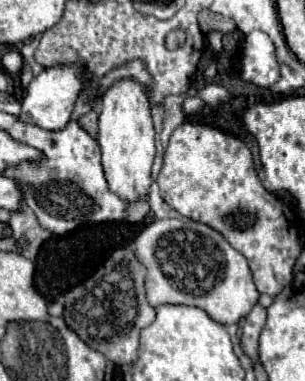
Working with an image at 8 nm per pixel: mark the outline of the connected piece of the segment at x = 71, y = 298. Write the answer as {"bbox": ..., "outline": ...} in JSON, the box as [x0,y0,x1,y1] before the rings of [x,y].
{"bbox":[64,249,154,365],"outline":[[[116,249],[102,269],[88,277],[82,285],[70,289],[64,299],[64,319],[82,341],[104,353],[116,365],[134,363],[138,355],[140,331],[154,319],[154,309],[146,301],[144,269],[130,249]]]}

